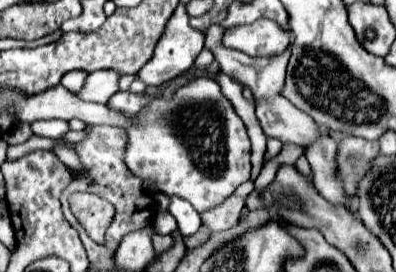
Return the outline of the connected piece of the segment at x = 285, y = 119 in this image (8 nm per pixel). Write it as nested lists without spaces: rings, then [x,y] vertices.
[[[212,24],[206,32],[206,48],[210,48],[214,52],[214,58],[220,62],[224,74],[232,76],[232,80],[236,80],[244,88],[252,90],[254,104],[256,104],[256,118],[260,120],[260,126],[264,128],[266,136],[274,136],[282,142],[292,142],[292,144],[298,144],[298,146],[310,146],[322,134],[326,134],[326,130],[322,126],[314,124],[314,120],[310,120],[310,116],[306,116],[304,112],[294,108],[294,104],[290,104],[290,100],[286,100],[282,96],[282,84],[284,84],[286,64],[288,64],[288,58],[290,58],[290,48],[280,56],[250,58],[244,52],[224,48],[222,42],[220,42],[222,34],[224,34],[222,28],[218,24]]]

